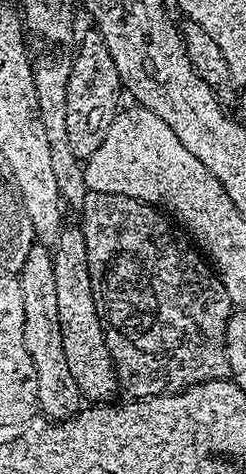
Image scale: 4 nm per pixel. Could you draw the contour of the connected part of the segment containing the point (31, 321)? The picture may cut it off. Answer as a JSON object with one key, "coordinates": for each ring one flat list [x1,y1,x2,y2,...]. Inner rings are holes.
{"coordinates":[[35,244,19,275,25,324,23,340,37,373,37,400,40,413,49,420,76,418,83,406,83,395,67,368,67,356,63,356,63,336,59,328,59,304,55,300,55,272,53,254,46,247]]}

